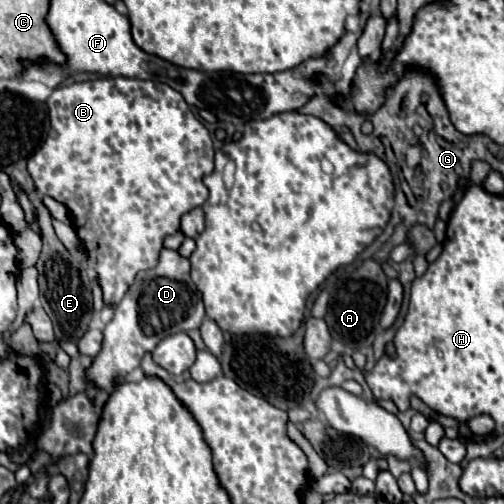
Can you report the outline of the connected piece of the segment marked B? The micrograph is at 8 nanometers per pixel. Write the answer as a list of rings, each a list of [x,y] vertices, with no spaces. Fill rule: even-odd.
[[[117,76],[117,78],[99,78],[99,80],[87,80],[87,82],[75,82],[69,86],[59,86],[53,90],[53,94],[47,98],[47,108],[49,108],[49,122],[51,122],[51,130],[47,140],[43,142],[43,146],[37,150],[37,154],[29,160],[27,170],[37,186],[37,190],[41,194],[47,194],[51,198],[55,198],[57,202],[65,204],[73,216],[73,226],[77,230],[77,236],[81,240],[81,248],[87,252],[87,264],[95,270],[99,284],[103,288],[103,300],[117,306],[123,298],[123,294],[127,292],[127,288],[133,284],[133,278],[137,272],[141,270],[149,270],[157,264],[159,252],[163,248],[163,238],[169,234],[175,234],[179,230],[179,220],[185,212],[189,212],[195,206],[201,206],[209,192],[203,184],[203,176],[205,172],[213,172],[213,142],[211,136],[207,132],[207,128],[193,116],[193,112],[189,110],[187,102],[183,100],[183,96],[169,88],[167,84],[155,82],[155,80],[139,80],[139,78],[125,78],[125,76]]]

